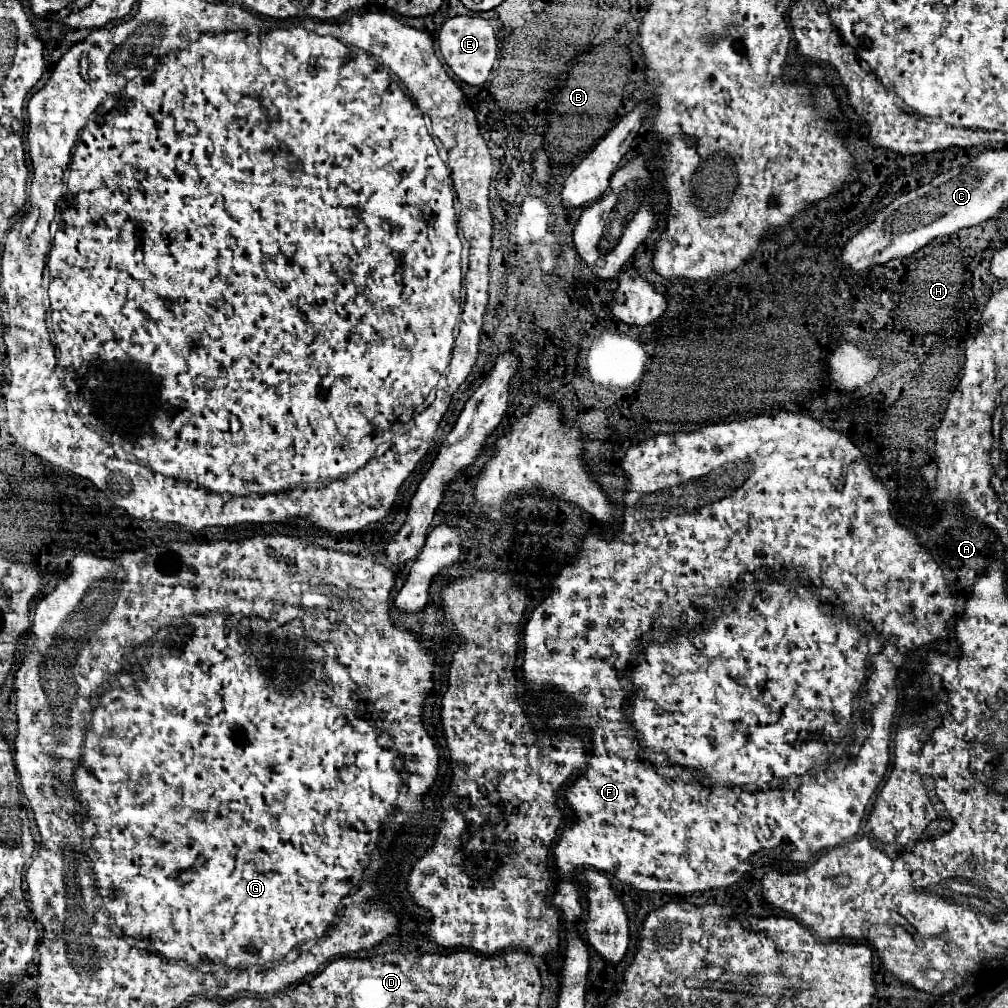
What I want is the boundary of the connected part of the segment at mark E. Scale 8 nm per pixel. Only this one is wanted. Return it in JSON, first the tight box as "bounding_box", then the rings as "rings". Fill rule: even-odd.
{"bounding_box":[438,16,498,86],"rings":[[[454,16],[448,18],[438,34],[438,44],[444,62],[452,68],[452,72],[470,86],[480,86],[488,80],[490,70],[498,62],[498,38],[496,30],[492,30],[490,22],[482,16]]]}

